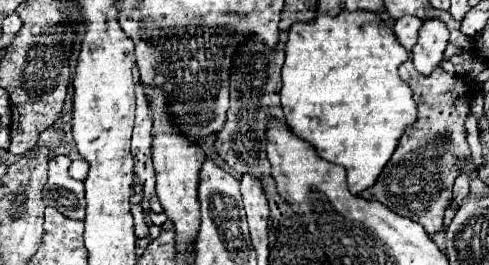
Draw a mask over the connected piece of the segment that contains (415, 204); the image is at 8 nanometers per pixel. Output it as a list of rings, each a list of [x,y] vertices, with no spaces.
[[[411,60],[399,66],[399,76],[415,92],[413,98],[419,108],[419,120],[405,130],[377,184],[361,192],[361,196],[365,200],[377,200],[389,210],[419,222],[427,234],[433,236],[443,230],[443,216],[453,198],[453,182],[463,170],[457,162],[467,162],[471,156],[463,124],[469,114],[473,86],[467,78],[447,74],[443,68],[435,68],[429,76],[423,76],[415,70]]]

